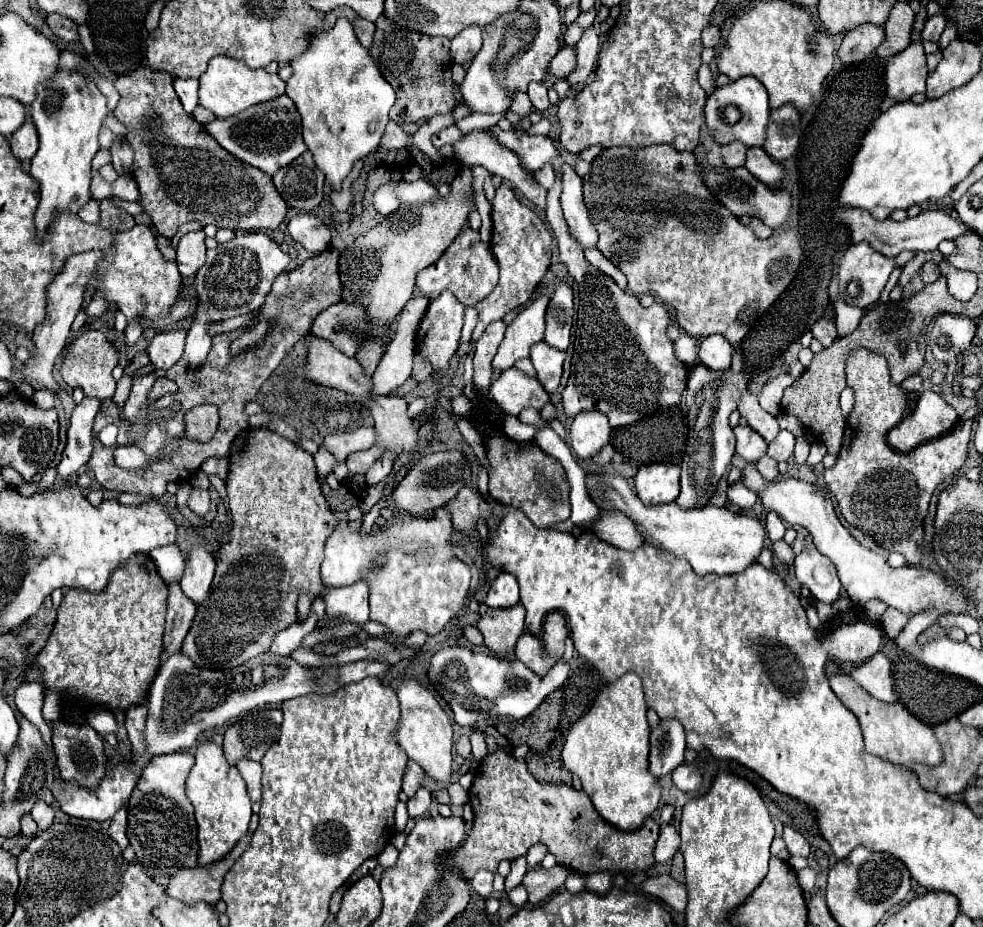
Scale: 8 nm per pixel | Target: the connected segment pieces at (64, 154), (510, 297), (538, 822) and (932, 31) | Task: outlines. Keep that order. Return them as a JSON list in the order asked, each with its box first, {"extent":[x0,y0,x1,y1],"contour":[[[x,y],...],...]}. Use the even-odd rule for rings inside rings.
[{"extent":[29,71,107,237],"contour":[[[57,71],[51,81],[37,87],[37,97],[29,107],[33,125],[39,135],[39,151],[31,159],[29,174],[41,185],[41,203],[35,213],[39,237],[45,235],[51,217],[59,211],[77,213],[89,199],[91,161],[99,151],[97,135],[107,115],[105,97],[97,87],[87,89],[87,79],[77,71]]]},{"extent":[471,183,553,343],"contour":[[[505,183],[496,188],[491,217],[493,217],[491,251],[497,257],[501,273],[499,273],[499,283],[493,289],[493,293],[487,299],[479,301],[475,307],[479,311],[479,323],[471,337],[473,343],[479,341],[479,337],[485,333],[489,323],[503,319],[509,311],[525,305],[531,299],[533,289],[537,289],[539,281],[543,279],[543,275],[551,263],[553,237],[545,229],[543,219],[535,211],[531,211],[530,208],[519,202],[514,189]],[[505,203],[509,203],[509,205],[505,205]]]},{"extent":[441,747,659,881],"contour":[[[497,747],[495,753],[489,753],[483,759],[479,771],[475,773],[475,781],[469,789],[469,803],[475,813],[473,829],[469,831],[465,843],[457,851],[441,857],[441,865],[445,869],[453,867],[453,871],[463,875],[465,881],[469,881],[481,869],[497,873],[497,865],[503,859],[513,861],[517,857],[523,857],[523,855],[527,855],[529,847],[533,847],[535,843],[543,843],[549,849],[549,853],[555,855],[559,865],[569,865],[573,871],[577,871],[581,875],[591,875],[591,873],[599,873],[599,871],[607,871],[607,869],[643,871],[653,865],[653,847],[655,847],[655,841],[659,835],[657,821],[653,821],[649,817],[649,819],[645,819],[643,827],[637,831],[617,831],[613,825],[609,825],[601,819],[601,815],[595,811],[595,807],[585,791],[573,789],[571,785],[565,785],[565,783],[539,783],[529,773],[527,763],[523,759],[513,757],[511,747]]]},{"extent":[921,13,947,41],"contour":[[[937,13],[937,15],[933,15],[933,17],[929,17],[929,19],[927,19],[927,23],[925,23],[925,29],[923,29],[923,33],[921,33],[921,39],[939,41],[941,33],[945,31],[945,27],[947,27],[947,21],[945,21],[945,17],[943,17],[941,13]]]}]

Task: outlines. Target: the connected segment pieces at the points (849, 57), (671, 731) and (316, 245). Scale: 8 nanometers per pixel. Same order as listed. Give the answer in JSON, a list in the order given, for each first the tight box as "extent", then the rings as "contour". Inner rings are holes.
[{"extent":[837,25,885,65],"contour":[[[879,25],[857,27],[855,31],[845,33],[837,55],[847,65],[849,63],[859,63],[865,57],[869,57],[871,53],[875,53],[875,49],[881,45],[883,39],[885,39],[885,31]]]},{"extent":[649,719,685,779],"contour":[[[661,719],[657,727],[651,729],[651,751],[649,751],[649,771],[655,779],[663,779],[677,765],[683,763],[685,751],[685,731],[677,719]]]},{"extent":[287,213,331,255],"contour":[[[307,213],[291,215],[287,223],[287,231],[313,255],[323,253],[331,243],[329,227],[325,227],[315,215],[307,215]]]}]

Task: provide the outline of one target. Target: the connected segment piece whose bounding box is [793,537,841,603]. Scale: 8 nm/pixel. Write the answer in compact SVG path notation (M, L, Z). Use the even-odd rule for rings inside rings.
M807 537L805 551L795 557L793 567L801 587L807 587L817 601L833 603L839 599L841 581L835 565L817 551L817 547L811 543L811 537Z

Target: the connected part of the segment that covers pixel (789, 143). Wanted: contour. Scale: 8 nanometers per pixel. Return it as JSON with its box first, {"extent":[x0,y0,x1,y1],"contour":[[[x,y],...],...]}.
{"extent":[763,103,801,161],"contour":[[[787,103],[771,111],[771,123],[767,127],[767,143],[763,149],[775,159],[785,161],[797,153],[801,137],[801,113],[795,105]]]}

